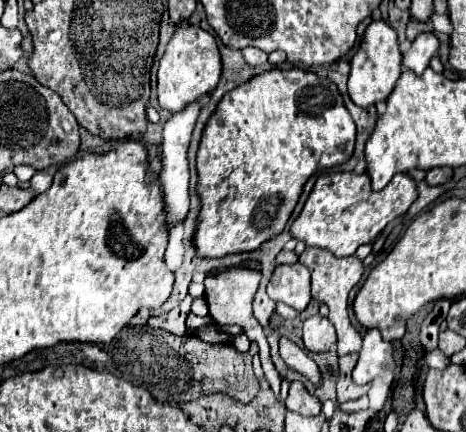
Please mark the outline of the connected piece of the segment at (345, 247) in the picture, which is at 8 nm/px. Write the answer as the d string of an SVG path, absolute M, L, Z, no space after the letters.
M368 173L320 175L290 231L294 239L304 241L308 247L320 247L328 249L336 257L348 257L354 255L360 245L372 243L390 221L404 215L416 197L416 181L406 173L396 173L390 185L386 185L382 191L370 189Z

